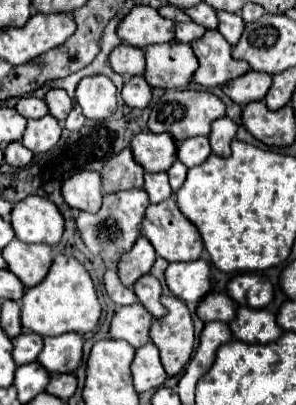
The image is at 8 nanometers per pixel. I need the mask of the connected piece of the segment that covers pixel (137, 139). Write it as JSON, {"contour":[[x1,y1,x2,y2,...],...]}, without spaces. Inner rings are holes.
{"contour":[[144,130,132,138,132,154,146,172,168,170,176,160,176,142,170,134,154,134]]}

